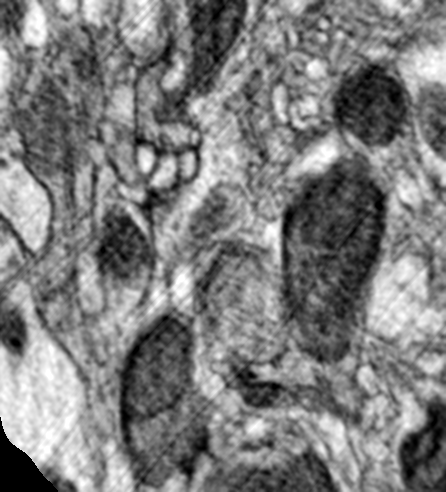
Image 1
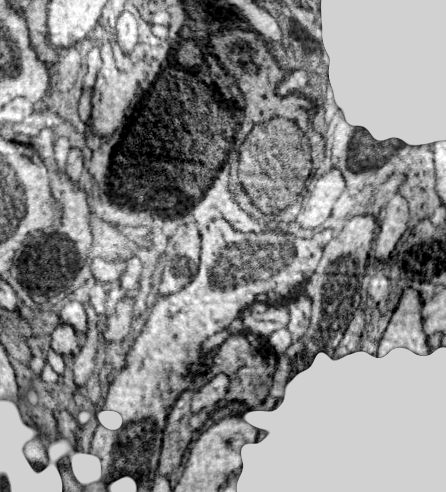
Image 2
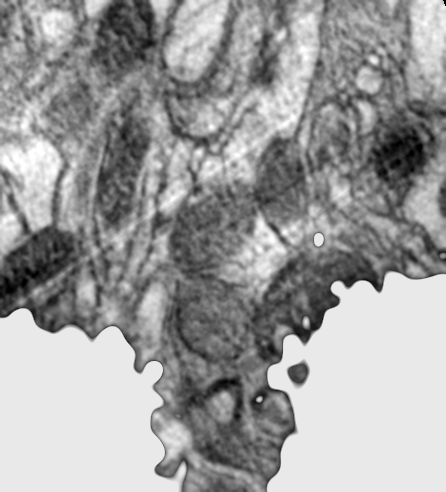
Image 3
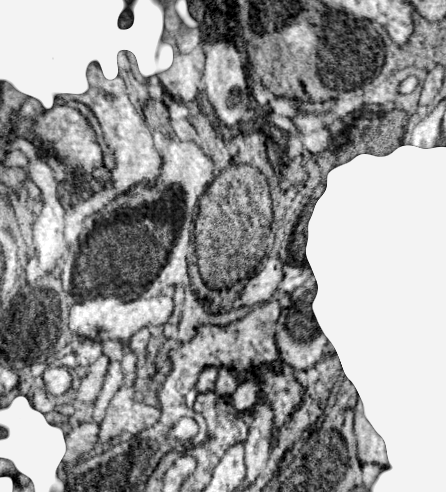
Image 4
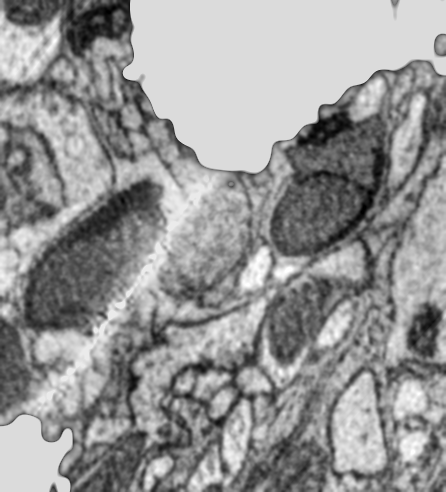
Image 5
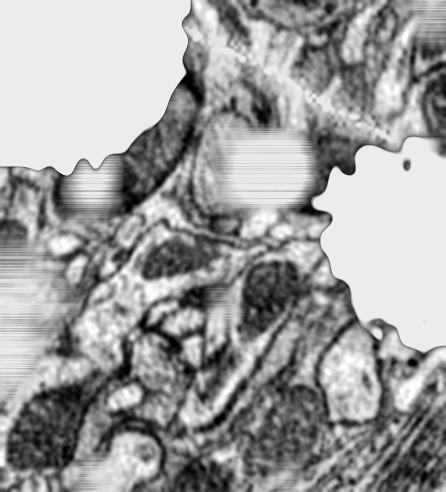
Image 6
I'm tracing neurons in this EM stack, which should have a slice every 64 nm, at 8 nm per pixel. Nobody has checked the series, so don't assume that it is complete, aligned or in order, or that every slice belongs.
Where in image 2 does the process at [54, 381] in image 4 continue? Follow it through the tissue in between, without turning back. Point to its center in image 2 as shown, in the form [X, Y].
[65, 341]

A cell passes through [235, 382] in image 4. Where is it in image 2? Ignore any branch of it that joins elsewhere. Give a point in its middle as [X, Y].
[275, 318]

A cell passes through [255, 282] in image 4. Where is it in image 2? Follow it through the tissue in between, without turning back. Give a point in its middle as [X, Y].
[328, 189]

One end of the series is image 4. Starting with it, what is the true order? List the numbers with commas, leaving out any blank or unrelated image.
4, 5, 1, 6, 2, 3

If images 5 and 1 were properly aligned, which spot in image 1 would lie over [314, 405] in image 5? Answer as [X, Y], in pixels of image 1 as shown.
[67, 198]

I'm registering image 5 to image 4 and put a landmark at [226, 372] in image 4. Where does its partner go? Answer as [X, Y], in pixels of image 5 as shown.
[204, 380]

